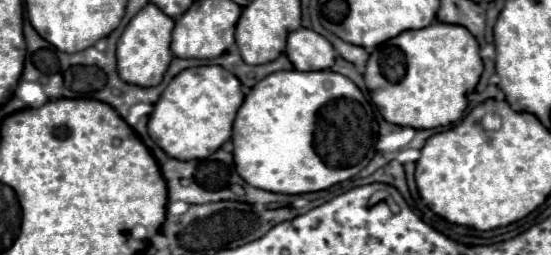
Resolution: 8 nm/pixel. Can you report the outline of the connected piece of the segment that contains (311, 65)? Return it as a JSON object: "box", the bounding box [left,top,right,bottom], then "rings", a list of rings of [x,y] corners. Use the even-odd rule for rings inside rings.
{"box":[285,27,335,71],"rings":[[[305,27],[289,33],[285,53],[297,71],[323,71],[331,69],[335,63],[335,49],[331,43]]]}

